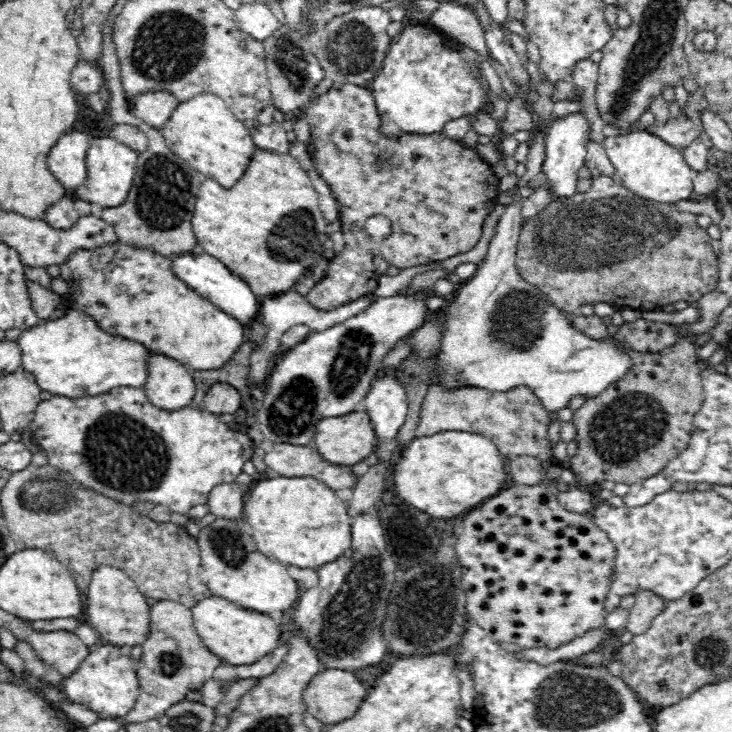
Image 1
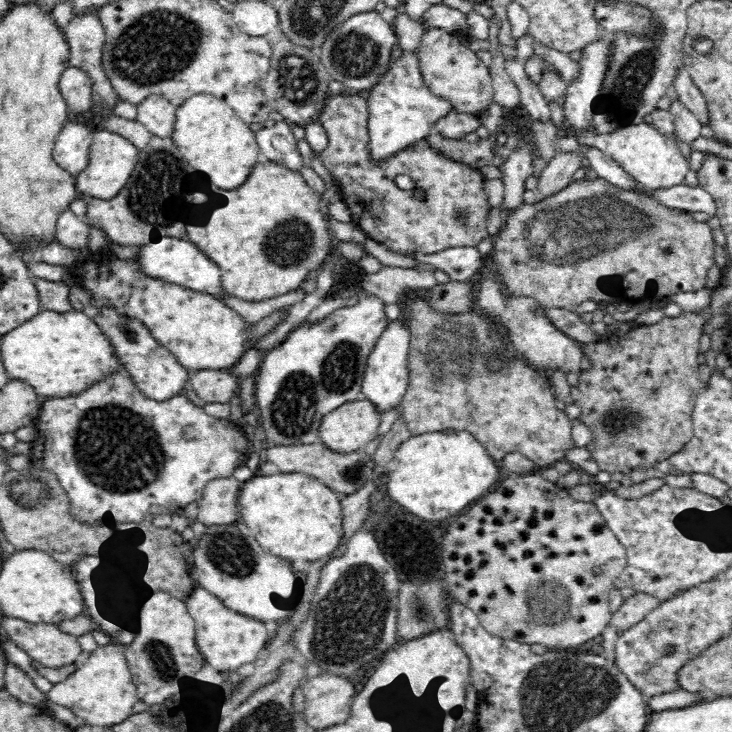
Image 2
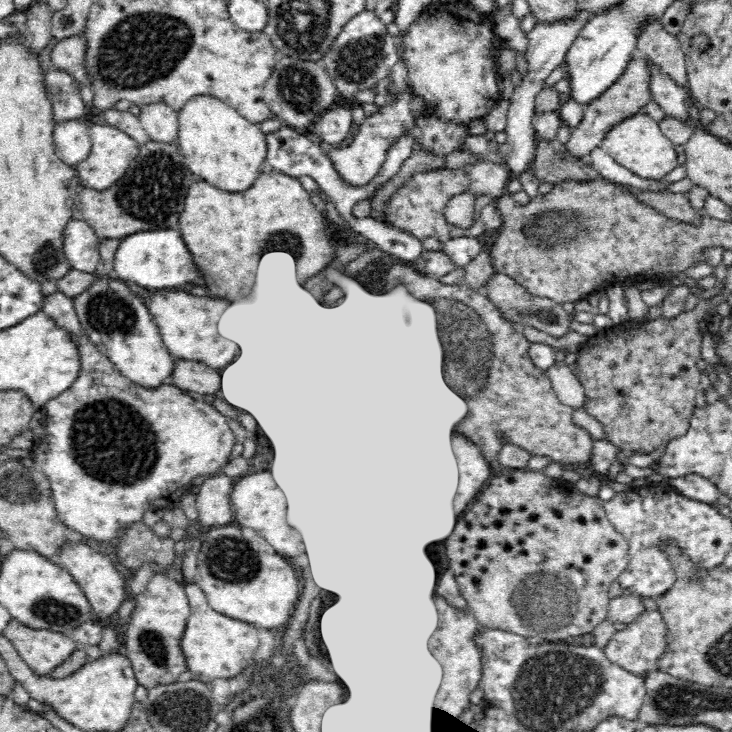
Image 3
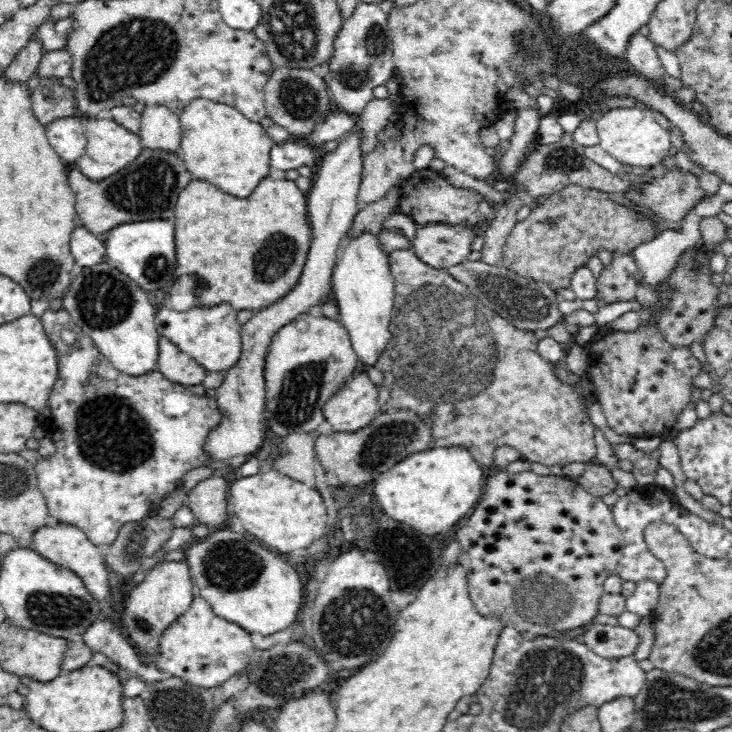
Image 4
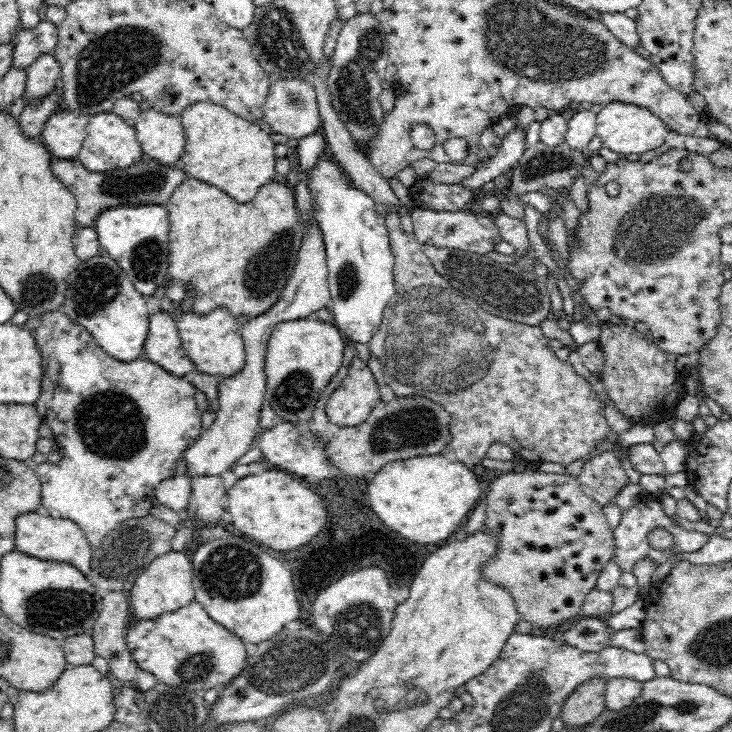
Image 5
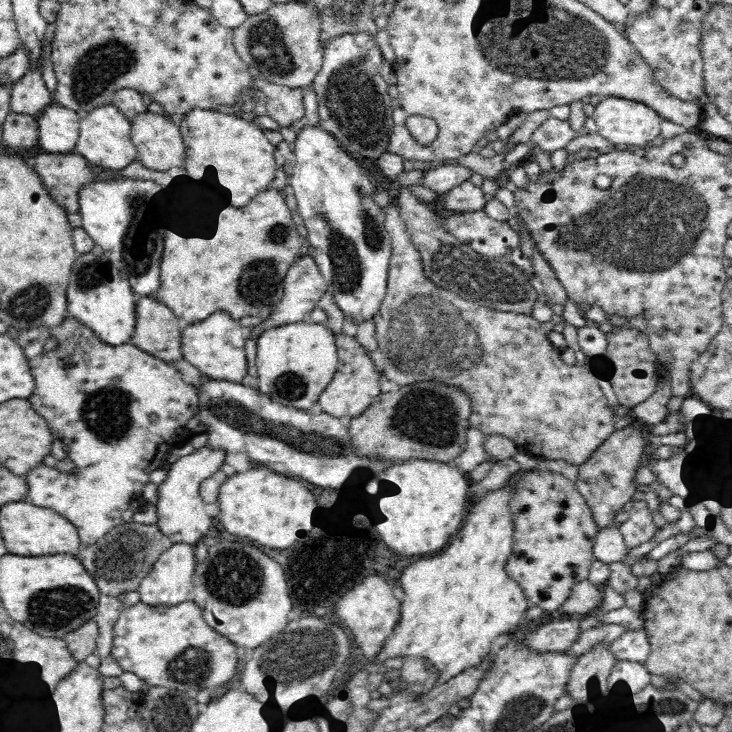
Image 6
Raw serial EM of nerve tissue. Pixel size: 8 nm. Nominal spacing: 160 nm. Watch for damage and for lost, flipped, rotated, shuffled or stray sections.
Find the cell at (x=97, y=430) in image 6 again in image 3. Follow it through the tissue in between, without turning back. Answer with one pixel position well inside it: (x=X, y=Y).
(x=114, y=450)

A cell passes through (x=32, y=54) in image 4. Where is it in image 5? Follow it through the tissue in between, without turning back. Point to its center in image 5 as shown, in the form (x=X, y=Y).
(x=12, y=86)

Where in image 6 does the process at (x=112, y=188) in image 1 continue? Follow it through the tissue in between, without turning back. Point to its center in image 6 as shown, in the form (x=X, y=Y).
(x=105, y=138)

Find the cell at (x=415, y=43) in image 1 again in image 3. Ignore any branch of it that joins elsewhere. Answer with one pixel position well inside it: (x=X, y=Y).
(x=358, y=164)

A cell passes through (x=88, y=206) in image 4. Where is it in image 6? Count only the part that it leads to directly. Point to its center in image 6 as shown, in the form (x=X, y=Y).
(x=64, y=173)

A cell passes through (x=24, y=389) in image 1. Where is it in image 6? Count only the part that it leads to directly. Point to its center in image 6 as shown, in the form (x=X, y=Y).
(x=16, y=435)

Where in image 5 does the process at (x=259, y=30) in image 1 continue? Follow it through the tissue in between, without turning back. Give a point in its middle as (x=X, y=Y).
(x=235, y=7)

